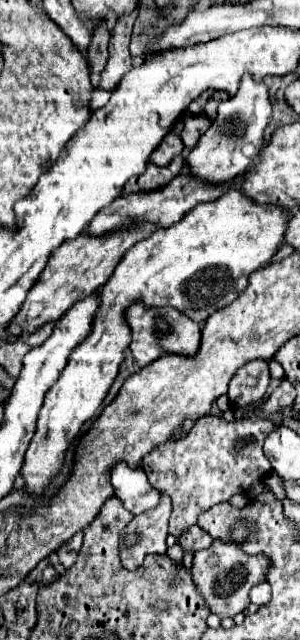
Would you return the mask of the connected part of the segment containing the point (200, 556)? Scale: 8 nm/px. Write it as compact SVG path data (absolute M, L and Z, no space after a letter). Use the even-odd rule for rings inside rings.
M214 539L208 549L194 553L192 577L202 591L210 611L224 619L234 617L250 605L250 589L266 579L266 569L270 569L270 563L266 563L262 555L246 555L246 551L242 551L236 543Z

